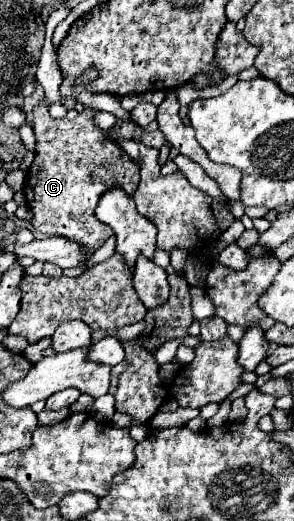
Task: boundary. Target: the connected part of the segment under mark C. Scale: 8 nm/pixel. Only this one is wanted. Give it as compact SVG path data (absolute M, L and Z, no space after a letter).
M42 101L38 107L34 107L34 125L36 129L36 159L32 167L28 169L28 177L24 183L24 197L26 205L32 211L32 225L40 233L46 235L62 235L68 237L80 245L84 245L88 251L98 249L108 237L110 229L108 225L100 223L94 215L94 209L98 205L100 195L110 189L112 185L122 185L128 195L134 193L138 185L138 165L108 137L104 137L102 129L92 123L92 109L86 109L86 113L78 115L74 121L64 121L64 119L54 119L48 113L48 103Z

